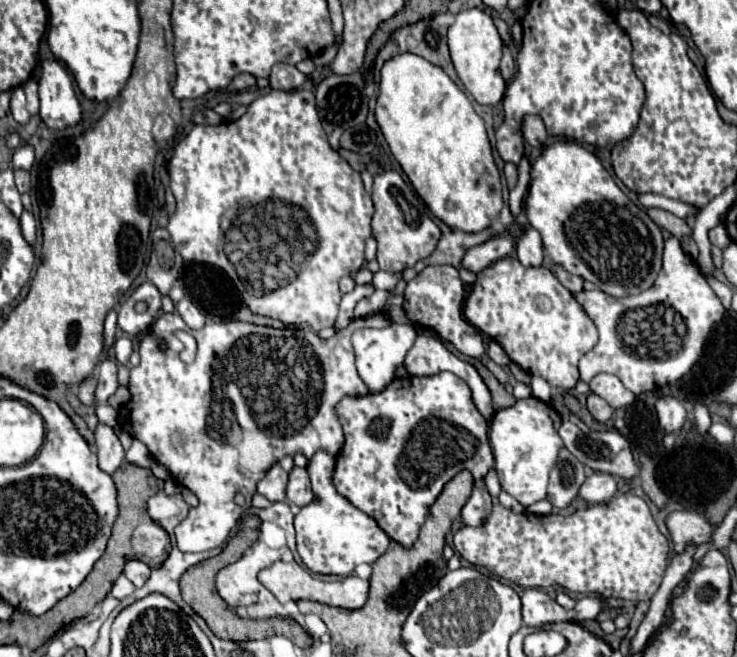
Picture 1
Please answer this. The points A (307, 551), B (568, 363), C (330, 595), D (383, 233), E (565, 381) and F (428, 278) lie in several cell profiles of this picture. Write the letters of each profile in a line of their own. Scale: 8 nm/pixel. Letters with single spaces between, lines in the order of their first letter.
A
B E
C
D
F

